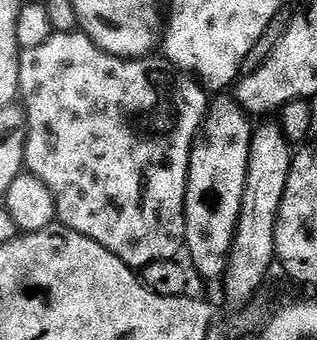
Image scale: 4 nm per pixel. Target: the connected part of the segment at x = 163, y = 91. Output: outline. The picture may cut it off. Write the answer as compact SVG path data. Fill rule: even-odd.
M79 30L70 33L57 35L52 33L49 38L38 45L37 48L26 48L19 52L20 57L20 95L22 96L22 106L26 112L26 167L33 175L37 175L40 180L47 183L52 190L52 196L56 198L56 213L59 222L65 227L74 229L94 241L98 241L110 253L114 253L122 262L128 264L133 269L143 269L151 265L150 261L144 261L144 219L181 219L182 225L186 225L184 216L184 198L187 195L188 163L191 161L191 153L194 142L197 140L199 131L205 125L205 118L209 112L210 99L205 88L201 86L195 78L173 69L163 58L145 57L142 59L119 59L116 55L106 53L98 44ZM118 145L128 145L130 155L136 157L136 169L142 171L144 175L144 185L134 185L130 187L128 177L120 177L122 171L118 171ZM142 191L144 197L144 219L126 219L126 211L118 205L118 199L128 199L130 201L130 217L132 213L132 203L138 199Z

